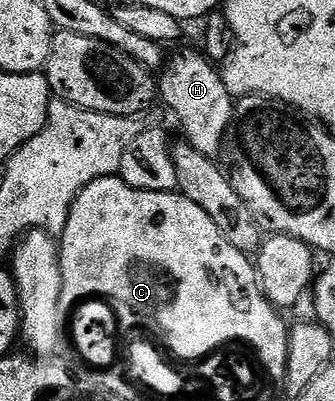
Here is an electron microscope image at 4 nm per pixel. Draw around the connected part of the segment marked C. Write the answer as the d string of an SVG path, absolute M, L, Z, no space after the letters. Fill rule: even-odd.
M118 175L102 176L100 180L89 182L85 190L71 203L71 213L67 219L65 230L61 234L61 247L59 249L59 265L63 275L63 289L61 290L61 306L67 305L67 300L75 300L75 296L83 296L83 292L103 292L103 296L111 296L115 300L115 308L119 308L121 314L125 314L128 322L134 324L148 324L150 328L155 328L155 332L160 332L167 339L167 344L179 352L179 356L199 356L199 352L209 352L219 344L219 340L227 340L227 336L247 336L247 340L255 340L259 344L259 352L263 352L263 360L273 362L274 368L287 368L287 355L289 354L289 342L287 334L289 331L288 321L283 321L280 309L267 301L267 296L259 287L257 279L257 268L252 257L248 253L237 250L221 234L221 230L197 206L197 202L189 202L178 191L173 192L142 192L133 186L129 186Z

